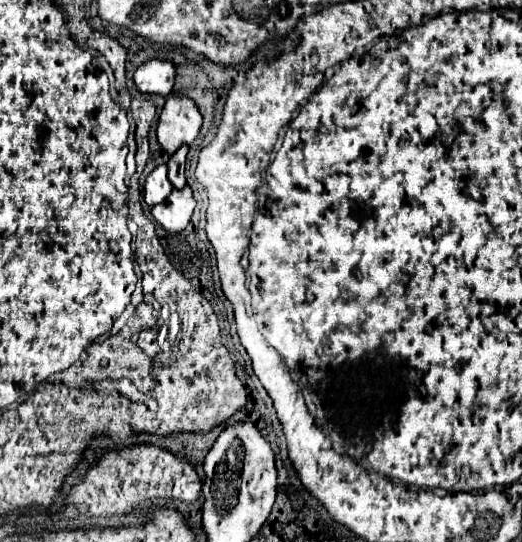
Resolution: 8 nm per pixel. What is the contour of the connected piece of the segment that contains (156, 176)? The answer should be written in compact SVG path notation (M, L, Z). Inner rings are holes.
M159 165L145 181L143 199L149 207L153 207L153 205L163 203L171 191L173 191L173 185L167 179L167 165Z

